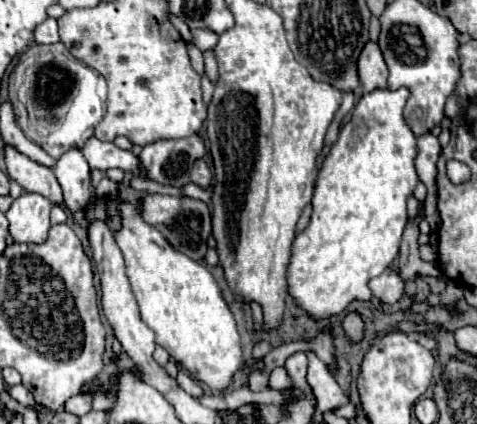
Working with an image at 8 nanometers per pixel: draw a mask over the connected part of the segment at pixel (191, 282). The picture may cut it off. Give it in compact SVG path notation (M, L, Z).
M119 202L117 208L123 228L115 232L115 240L125 258L127 278L139 304L141 320L155 332L155 342L163 346L179 366L211 390L223 392L243 368L243 350L235 318L217 282L205 264L177 254L155 226L145 224L135 206Z

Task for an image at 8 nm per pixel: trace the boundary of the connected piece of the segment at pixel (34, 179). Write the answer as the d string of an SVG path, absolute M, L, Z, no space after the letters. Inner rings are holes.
M5 146L5 164L7 164L9 178L19 182L23 190L45 194L45 198L53 200L55 204L63 202L61 186L51 168L29 160L13 146Z

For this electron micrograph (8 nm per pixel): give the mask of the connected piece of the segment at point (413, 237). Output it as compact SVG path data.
M419 210L413 220L407 220L403 240L401 240L401 252L399 252L399 274L401 278L409 280L415 276L437 276L439 266L433 262L423 262L419 258L419 222L425 218L425 214Z

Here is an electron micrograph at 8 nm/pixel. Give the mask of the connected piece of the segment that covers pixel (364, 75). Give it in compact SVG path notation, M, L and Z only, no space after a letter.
M375 42L365 44L357 60L357 72L359 72L359 82L361 82L361 94L387 88L387 66Z

